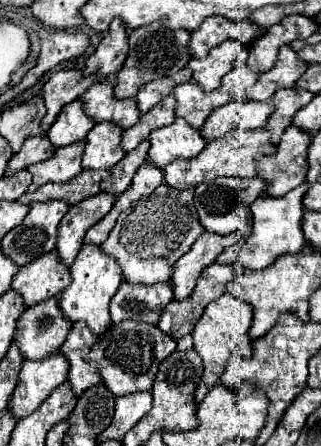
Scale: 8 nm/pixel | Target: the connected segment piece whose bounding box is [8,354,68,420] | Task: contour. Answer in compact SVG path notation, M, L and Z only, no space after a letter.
M62 354L44 360L24 360L18 384L8 402L8 412L16 420L30 416L50 396L50 392L66 380L66 376L68 362Z

